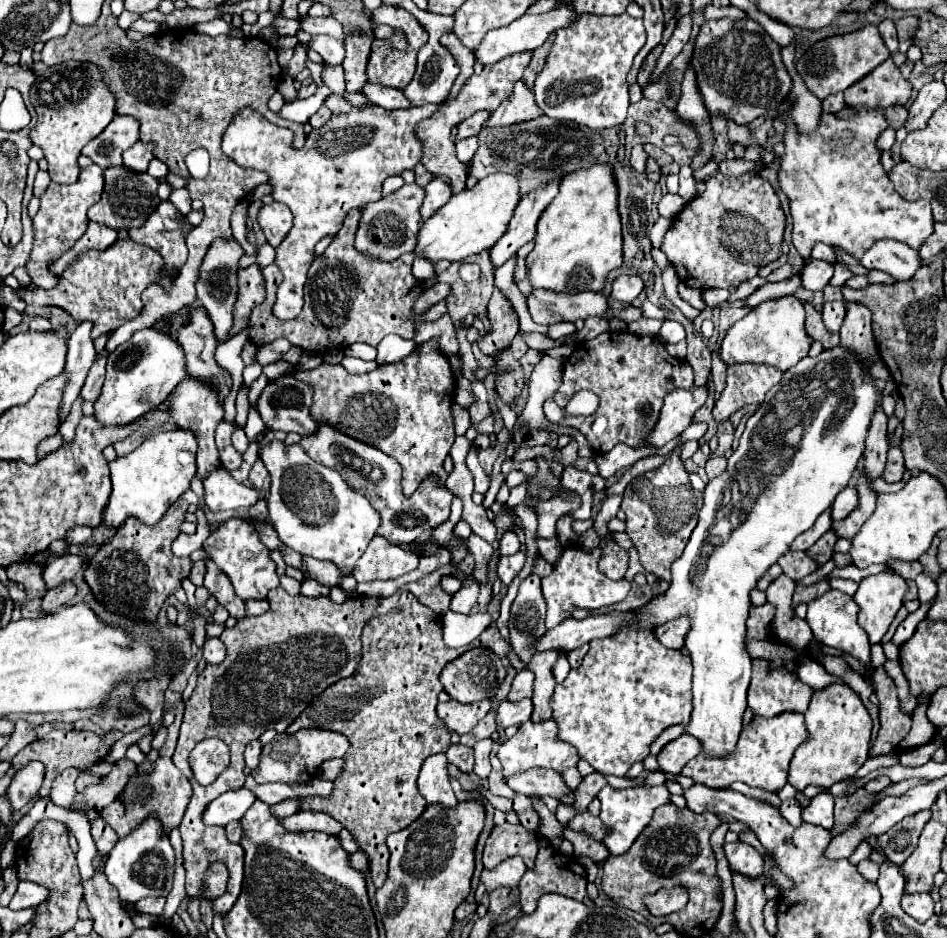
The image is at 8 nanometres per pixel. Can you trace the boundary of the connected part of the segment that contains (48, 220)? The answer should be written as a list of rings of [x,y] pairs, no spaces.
[[[89,165],[87,169],[81,171],[79,179],[71,185],[61,185],[61,183],[51,183],[47,187],[47,191],[41,197],[41,207],[39,213],[33,219],[33,251],[31,257],[25,265],[31,283],[36,286],[48,290],[57,285],[57,275],[51,273],[51,263],[57,261],[65,251],[69,251],[75,241],[87,231],[89,219],[87,219],[87,209],[91,205],[95,205],[101,199],[105,187],[105,179],[103,179],[103,169],[99,169],[97,165]]]

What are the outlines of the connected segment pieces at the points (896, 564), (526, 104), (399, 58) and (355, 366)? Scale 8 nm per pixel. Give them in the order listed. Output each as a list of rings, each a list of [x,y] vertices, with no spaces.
[[[893,561],[893,567],[891,569],[899,571],[907,581],[915,579],[923,571],[921,563],[917,563],[917,561]]]
[[[517,81],[511,97],[507,97],[499,109],[489,117],[489,125],[513,125],[519,121],[529,121],[543,115],[539,105],[535,103],[533,91],[525,85],[525,81]]]
[[[375,39],[367,63],[367,81],[405,89],[415,73],[415,59],[417,53],[411,47],[407,47],[407,51],[397,51],[387,41]]]
[[[345,356],[341,364],[351,374],[367,373],[378,367],[376,361],[364,361],[350,356]]]

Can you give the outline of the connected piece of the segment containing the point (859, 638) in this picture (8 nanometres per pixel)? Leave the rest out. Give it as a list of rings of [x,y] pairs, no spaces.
[[[827,591],[823,597],[815,599],[809,603],[809,609],[807,609],[807,623],[811,625],[811,631],[813,635],[827,647],[833,647],[845,655],[851,655],[853,659],[861,661],[865,665],[865,683],[869,687],[873,687],[873,673],[875,673],[875,667],[871,663],[871,643],[869,643],[869,637],[867,633],[857,625],[857,605],[853,601],[853,597],[849,597],[847,593],[841,593],[841,591]]]

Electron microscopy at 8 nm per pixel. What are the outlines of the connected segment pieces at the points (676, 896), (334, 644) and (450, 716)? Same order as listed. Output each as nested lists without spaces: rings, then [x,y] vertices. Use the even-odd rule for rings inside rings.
[[[675,885],[671,889],[659,889],[655,895],[646,897],[644,903],[651,911],[651,915],[669,915],[673,911],[679,911],[689,901],[687,889],[681,885]]]
[[[445,565],[419,581],[403,585],[393,597],[375,599],[355,595],[347,597],[341,605],[333,603],[329,597],[291,597],[281,587],[277,587],[267,595],[271,609],[265,615],[239,619],[233,629],[225,629],[221,633],[221,641],[227,647],[227,657],[219,665],[207,665],[199,675],[197,687],[185,705],[185,717],[177,749],[173,753],[173,763],[181,773],[187,773],[193,787],[191,803],[179,825],[187,869],[187,893],[191,897],[197,897],[205,891],[205,877],[211,863],[223,861],[229,871],[227,891],[221,897],[209,899],[215,915],[225,915],[239,897],[243,881],[243,849],[241,845],[233,845],[227,841],[223,827],[203,825],[201,813],[205,805],[221,793],[243,787],[245,745],[253,739],[259,739],[259,735],[267,729],[277,727],[277,733],[285,731],[331,683],[353,675],[361,659],[359,635],[363,625],[375,615],[395,613],[399,609],[399,597],[403,591],[412,592],[435,613],[445,615],[449,611],[451,595],[441,589],[439,579],[451,573],[451,567]],[[207,737],[217,737],[227,743],[231,751],[231,763],[211,785],[199,785],[189,765],[189,753],[197,745],[197,741],[203,741]]]
[[[451,699],[449,703],[439,703],[437,711],[449,731],[457,731],[459,735],[463,735],[469,733],[491,711],[491,707],[493,707],[491,699],[483,699],[475,703],[459,703]]]

